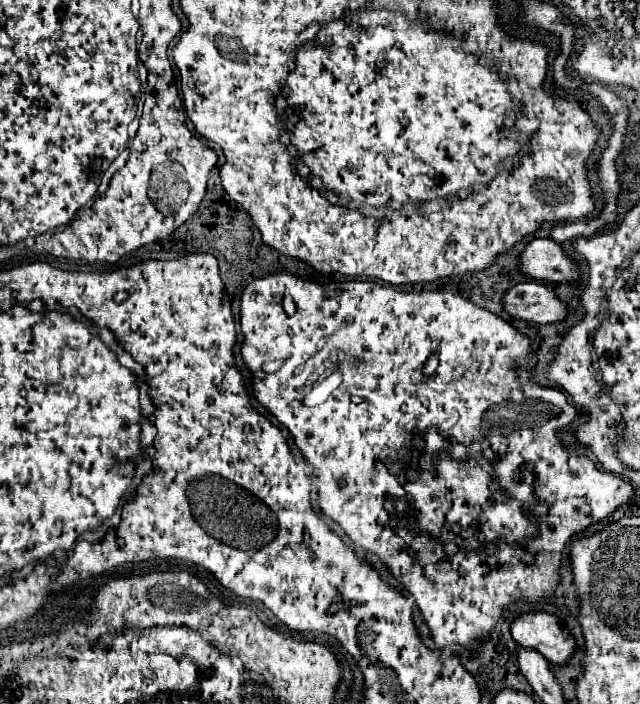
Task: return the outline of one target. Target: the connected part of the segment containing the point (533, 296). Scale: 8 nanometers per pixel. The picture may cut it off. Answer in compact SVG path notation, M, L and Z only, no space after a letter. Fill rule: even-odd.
M525 282L513 286L503 296L505 310L521 320L537 324L563 322L569 316L569 308L561 302L553 290L541 282Z

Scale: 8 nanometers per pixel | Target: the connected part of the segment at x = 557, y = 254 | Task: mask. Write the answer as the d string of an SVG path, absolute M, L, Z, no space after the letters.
M535 238L527 244L527 250L523 250L521 254L521 264L519 264L519 270L535 280L543 280L543 282L553 282L553 284L561 284L561 282L567 282L571 286L577 286L579 284L579 270L575 266L575 262L563 252L563 248L551 240L551 238Z

